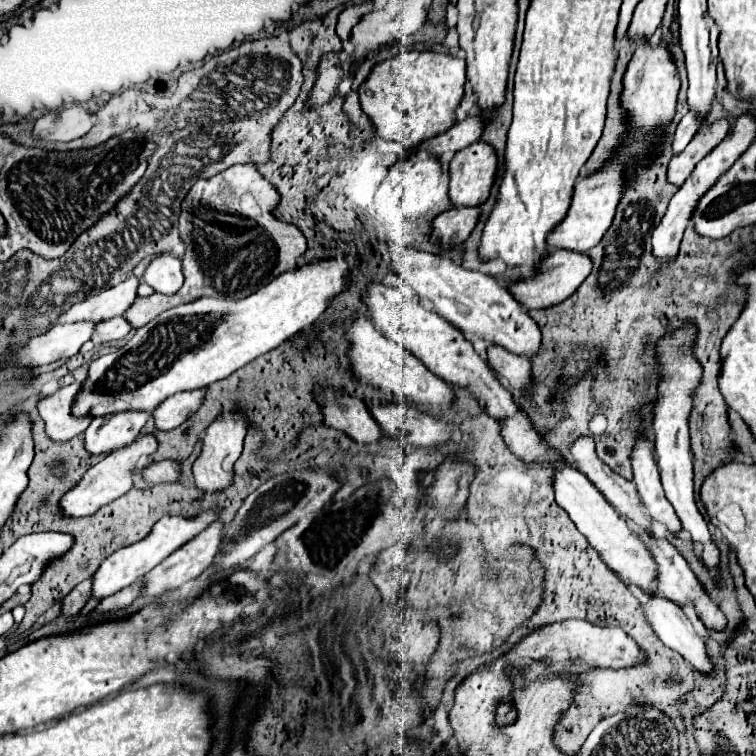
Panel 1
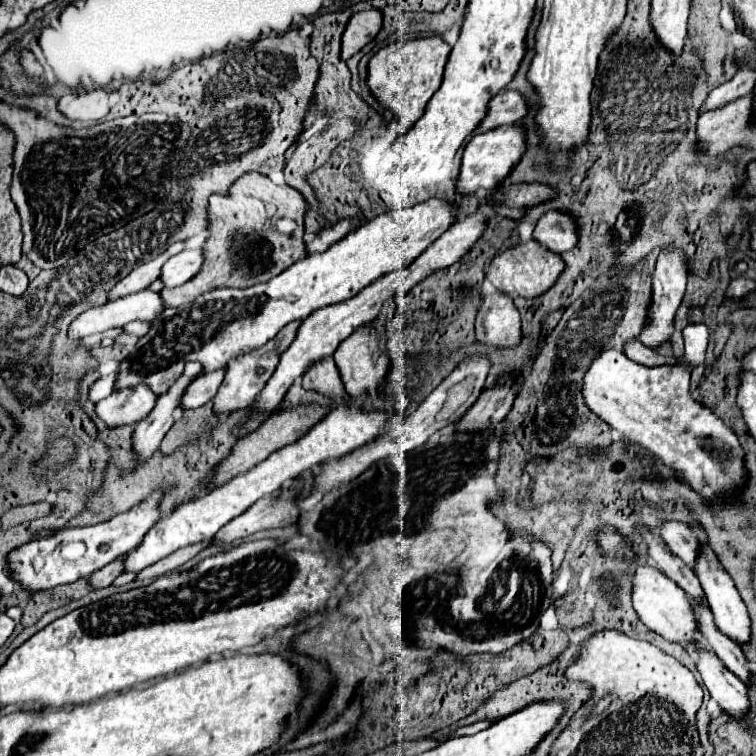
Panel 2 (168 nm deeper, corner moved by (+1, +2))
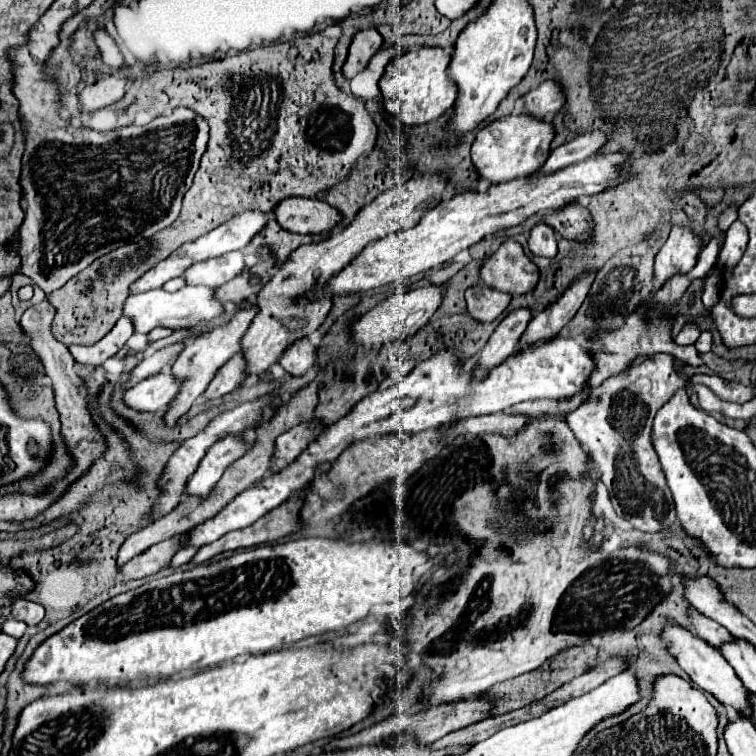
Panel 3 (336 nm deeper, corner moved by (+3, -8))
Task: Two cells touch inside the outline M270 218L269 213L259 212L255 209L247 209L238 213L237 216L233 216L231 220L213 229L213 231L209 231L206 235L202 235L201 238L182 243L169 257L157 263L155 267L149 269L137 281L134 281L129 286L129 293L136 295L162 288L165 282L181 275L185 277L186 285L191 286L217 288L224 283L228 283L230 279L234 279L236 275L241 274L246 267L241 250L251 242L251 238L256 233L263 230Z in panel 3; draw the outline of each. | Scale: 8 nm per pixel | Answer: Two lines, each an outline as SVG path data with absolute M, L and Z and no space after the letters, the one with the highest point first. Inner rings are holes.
M247 209L243 212L233 216L233 218L226 223L223 223L220 227L209 231L206 235L202 235L201 238L195 239L195 241L182 243L169 257L163 259L160 263L157 263L155 267L146 271L144 275L139 277L137 281L134 281L129 286L129 293L136 295L139 293L151 291L154 289L162 288L163 284L174 277L179 277L189 266L194 265L198 262L204 262L205 259L211 259L214 257L219 257L221 255L226 255L231 251L239 251L245 248L251 238L254 237L256 233L263 230L263 227L268 223L271 218L269 213L259 212L255 209Z
M239 250L205 259L204 262L189 266L182 276L185 277L186 285L217 288L244 271L246 265L243 256Z

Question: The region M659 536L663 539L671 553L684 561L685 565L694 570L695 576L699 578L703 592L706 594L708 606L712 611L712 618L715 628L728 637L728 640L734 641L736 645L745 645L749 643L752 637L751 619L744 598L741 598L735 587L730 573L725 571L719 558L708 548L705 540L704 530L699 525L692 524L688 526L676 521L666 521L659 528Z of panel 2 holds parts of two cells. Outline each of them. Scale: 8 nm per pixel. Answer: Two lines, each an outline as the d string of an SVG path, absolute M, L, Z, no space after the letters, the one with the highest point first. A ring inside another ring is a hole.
M666 521L662 523L662 528L659 528L659 536L671 553L684 561L689 568L695 568L702 544L690 526L676 521Z
M694 523L690 526L690 529L694 531L700 544L702 544L699 558L693 570L695 576L699 578L703 592L706 594L708 606L712 611L715 628L723 633L723 636L728 637L728 640L734 641L736 645L745 645L749 643L752 637L751 619L747 606L745 606L745 599L741 598L739 592L737 592L734 581L730 577L730 573L725 571L719 558L712 552L712 549L708 548L704 530Z

